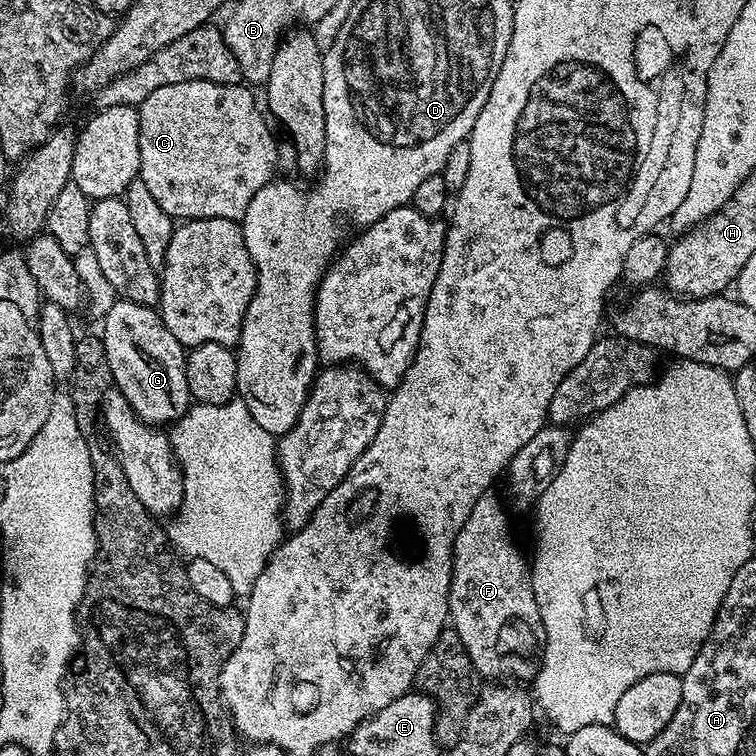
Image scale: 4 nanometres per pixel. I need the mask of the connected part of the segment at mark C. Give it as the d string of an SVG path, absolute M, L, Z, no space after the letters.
M205 80L174 82L170 86L158 86L158 90L154 90L154 94L150 94L150 98L146 98L138 106L140 114L140 174L138 179L146 182L146 187L150 189L150 195L158 201L158 206L162 206L162 210L166 210L166 214L170 214L177 221L205 220L206 218L243 221L246 206L250 206L250 198L254 198L254 194L258 194L258 190L262 190L262 186L271 184L277 175L278 140L272 137L273 125L271 123L268 125L264 121L265 113L262 108L262 113L260 113L260 108L256 105L256 96L251 91L255 92L243 83L219 84L218 82L206 82Z

